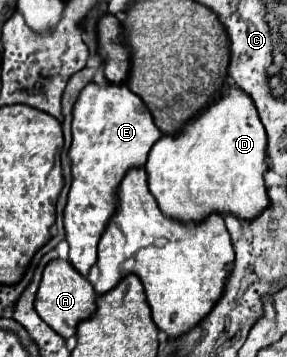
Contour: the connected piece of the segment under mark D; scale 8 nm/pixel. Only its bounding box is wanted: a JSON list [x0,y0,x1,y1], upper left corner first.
[145,85,269,223]

